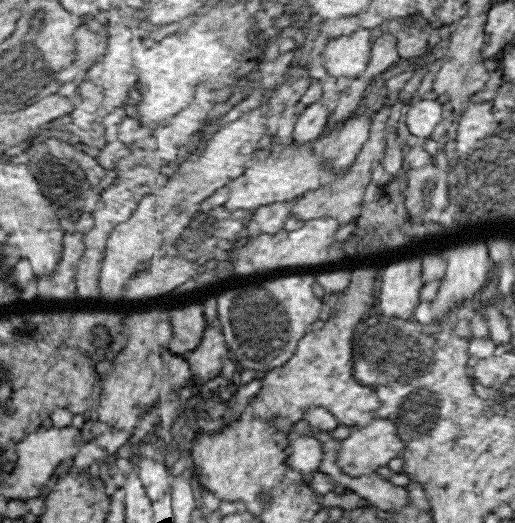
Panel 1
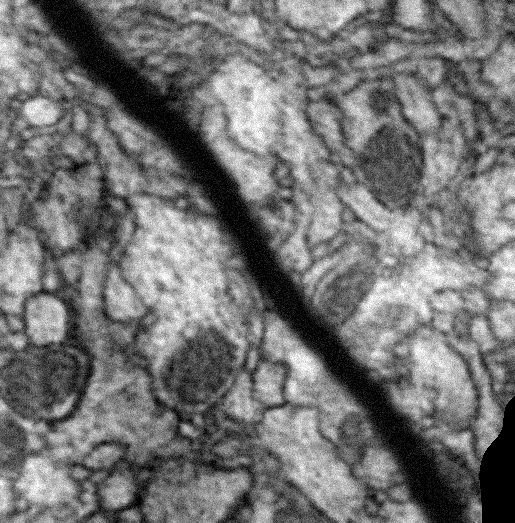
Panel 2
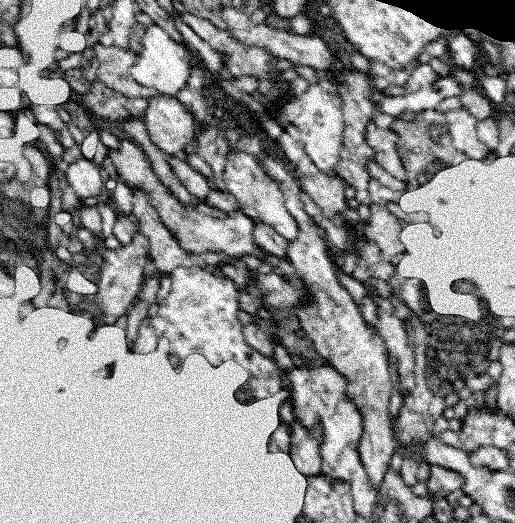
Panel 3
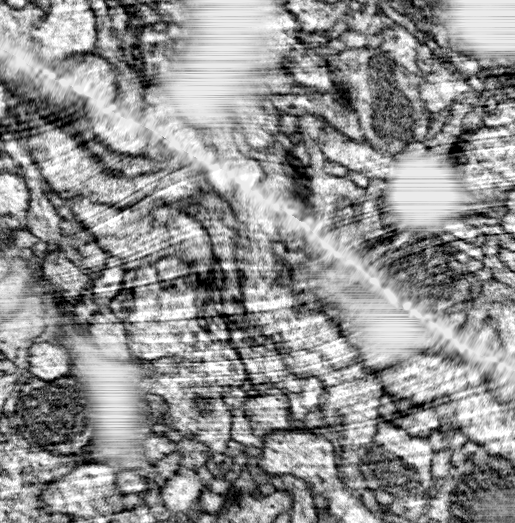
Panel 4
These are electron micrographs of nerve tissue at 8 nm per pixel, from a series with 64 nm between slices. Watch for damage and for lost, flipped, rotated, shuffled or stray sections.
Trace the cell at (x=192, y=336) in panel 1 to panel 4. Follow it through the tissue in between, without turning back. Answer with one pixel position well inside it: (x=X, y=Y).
(x=267, y=412)

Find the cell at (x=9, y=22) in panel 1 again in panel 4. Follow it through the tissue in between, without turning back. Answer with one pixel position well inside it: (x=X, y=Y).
(x=401, y=45)

